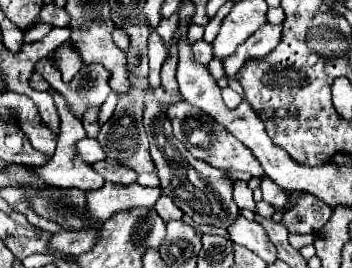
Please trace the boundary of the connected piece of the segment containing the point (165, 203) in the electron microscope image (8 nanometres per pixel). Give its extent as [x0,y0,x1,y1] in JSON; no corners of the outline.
[154,196,182,220]

